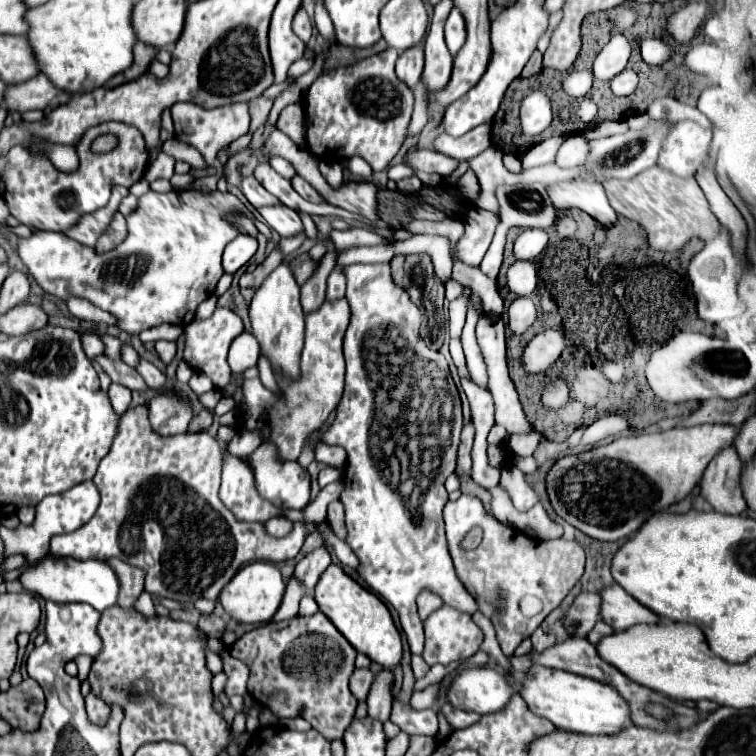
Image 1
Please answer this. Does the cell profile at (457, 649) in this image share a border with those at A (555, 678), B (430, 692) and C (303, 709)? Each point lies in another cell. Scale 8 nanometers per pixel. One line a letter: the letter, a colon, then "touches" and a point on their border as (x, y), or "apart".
A: apart
B: apart
C: apart

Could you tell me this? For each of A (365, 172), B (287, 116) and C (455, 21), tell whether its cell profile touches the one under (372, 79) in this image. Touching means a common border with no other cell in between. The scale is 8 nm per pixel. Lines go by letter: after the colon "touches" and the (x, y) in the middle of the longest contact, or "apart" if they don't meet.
A: touches (362, 159)
B: touches (305, 124)
C: apart

